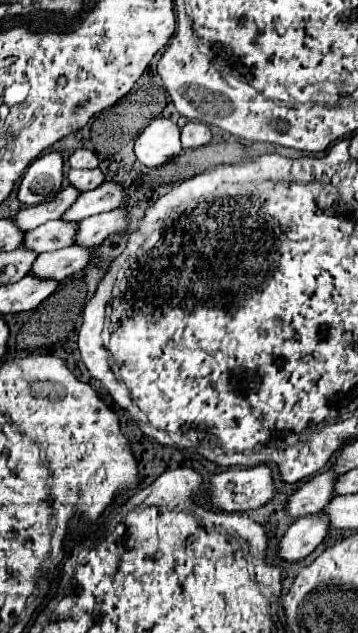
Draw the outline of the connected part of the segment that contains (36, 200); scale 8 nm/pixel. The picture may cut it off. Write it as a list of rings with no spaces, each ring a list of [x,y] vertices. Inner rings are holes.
[[[51,151],[35,159],[25,171],[21,185],[17,189],[17,199],[21,205],[39,205],[49,201],[63,183],[63,159],[59,151]]]

